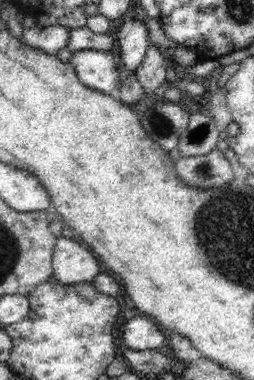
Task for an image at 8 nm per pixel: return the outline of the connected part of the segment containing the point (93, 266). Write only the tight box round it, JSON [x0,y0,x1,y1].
[52,237,105,285]

